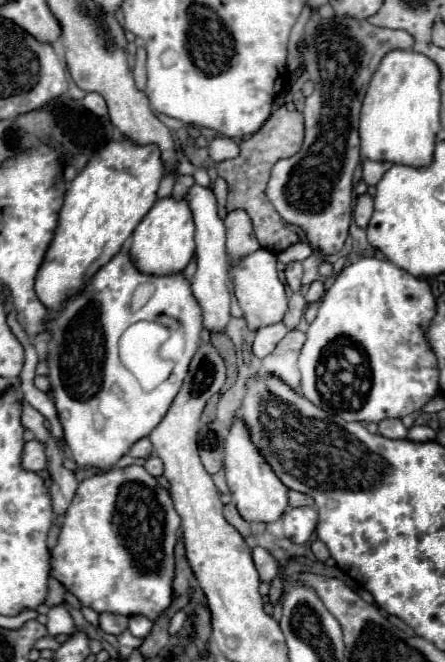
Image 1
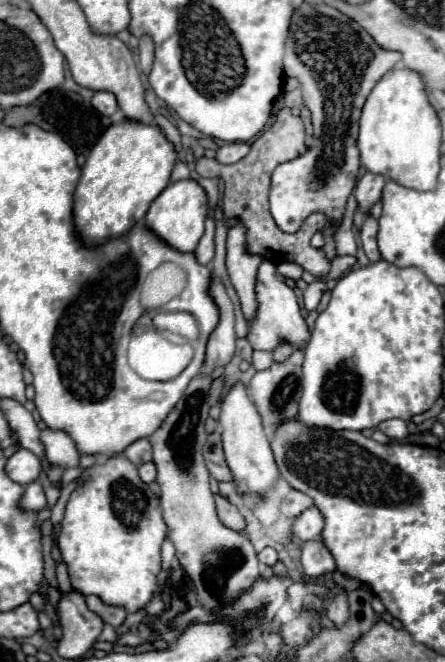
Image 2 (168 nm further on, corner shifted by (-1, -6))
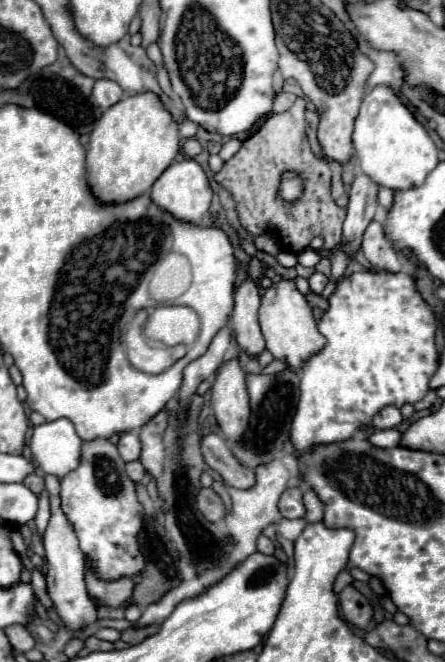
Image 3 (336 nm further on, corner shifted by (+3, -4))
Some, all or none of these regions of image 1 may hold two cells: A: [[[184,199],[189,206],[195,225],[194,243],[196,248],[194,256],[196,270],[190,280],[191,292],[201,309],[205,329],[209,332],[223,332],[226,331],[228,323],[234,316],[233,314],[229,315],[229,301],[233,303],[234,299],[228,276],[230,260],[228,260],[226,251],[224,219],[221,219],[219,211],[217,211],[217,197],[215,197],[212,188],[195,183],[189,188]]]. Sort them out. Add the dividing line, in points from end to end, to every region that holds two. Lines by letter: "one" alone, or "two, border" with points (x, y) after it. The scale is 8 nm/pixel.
A: one

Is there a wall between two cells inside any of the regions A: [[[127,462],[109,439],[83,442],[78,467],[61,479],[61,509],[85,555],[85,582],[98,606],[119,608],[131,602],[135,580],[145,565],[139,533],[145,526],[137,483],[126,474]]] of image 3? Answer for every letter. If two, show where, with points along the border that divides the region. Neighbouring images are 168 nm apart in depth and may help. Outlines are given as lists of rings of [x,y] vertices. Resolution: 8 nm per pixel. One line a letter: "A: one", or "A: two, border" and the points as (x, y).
A: two, border (85, 560), (101, 580), (115, 580), (122, 576), (134, 580)

